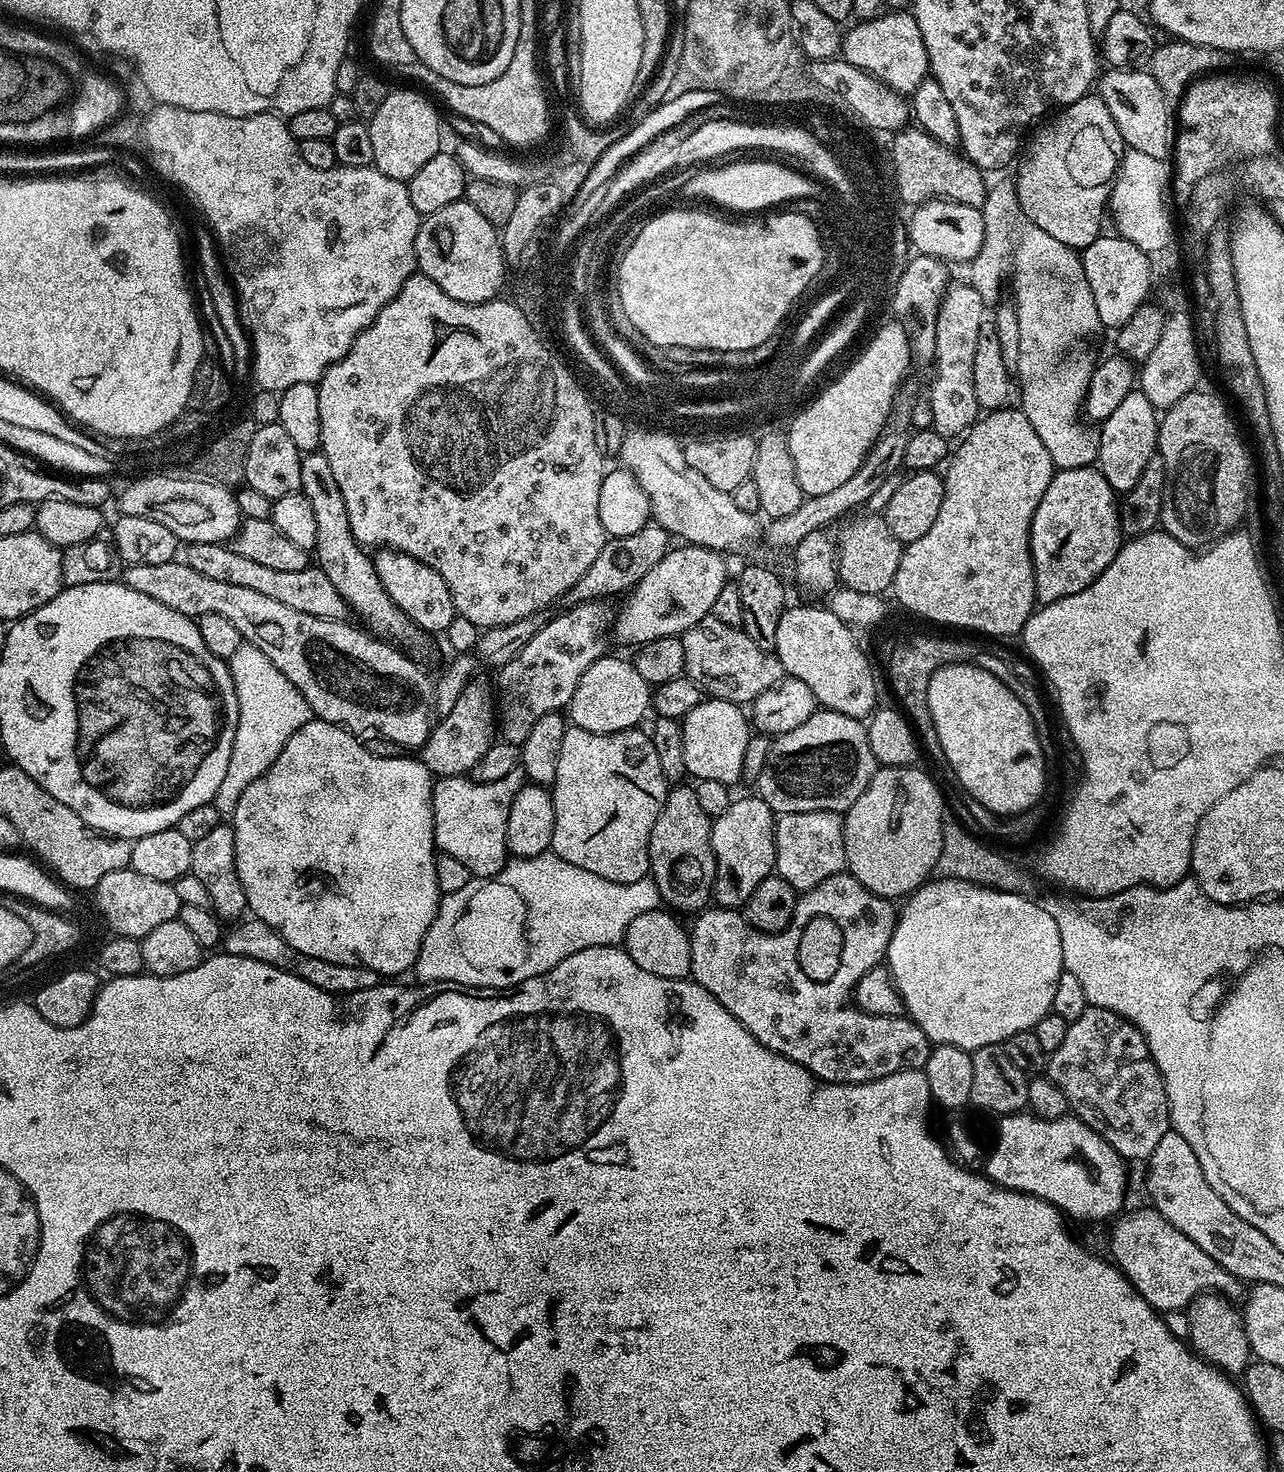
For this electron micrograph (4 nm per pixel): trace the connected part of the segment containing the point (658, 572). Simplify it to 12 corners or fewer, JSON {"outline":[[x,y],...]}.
{"outline":[[676,547],[623,597],[631,646],[683,637],[729,583],[713,548]]}

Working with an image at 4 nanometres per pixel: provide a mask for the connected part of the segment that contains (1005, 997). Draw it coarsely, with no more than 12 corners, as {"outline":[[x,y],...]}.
{"outline":[[932,878],[886,967],[933,1045],[1003,1045],[1052,1011],[1058,922]]}

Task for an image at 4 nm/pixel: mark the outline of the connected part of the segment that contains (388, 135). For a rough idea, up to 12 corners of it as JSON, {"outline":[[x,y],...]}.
{"outline":[[389,91],[367,121],[372,163],[406,182],[442,151],[420,92]]}

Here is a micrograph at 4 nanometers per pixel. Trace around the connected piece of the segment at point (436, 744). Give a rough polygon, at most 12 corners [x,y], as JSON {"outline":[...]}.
{"outline":[[473,675],[418,750],[433,777],[467,775],[495,743],[493,681]]}

